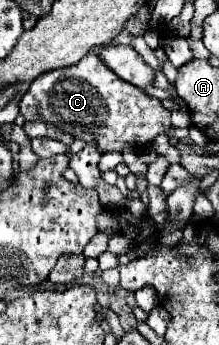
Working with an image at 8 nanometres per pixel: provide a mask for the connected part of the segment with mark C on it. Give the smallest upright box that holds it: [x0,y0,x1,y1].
[19,53,171,153]

